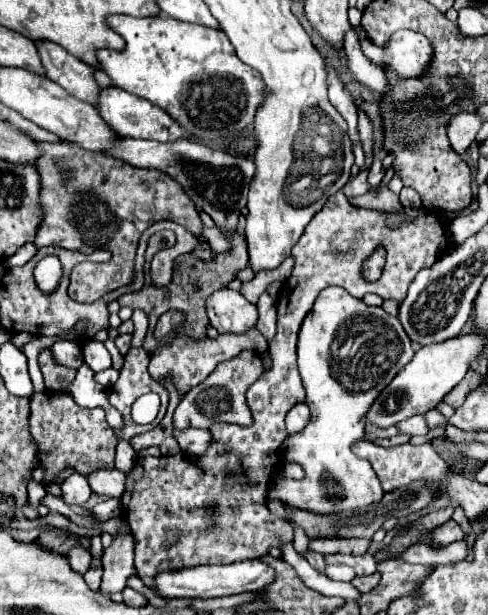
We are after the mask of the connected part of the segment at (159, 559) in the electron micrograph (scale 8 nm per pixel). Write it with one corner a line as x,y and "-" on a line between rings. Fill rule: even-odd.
337,192
335,196
331,196
331,198
325,202
323,210
313,216
311,224
305,228
305,232
303,232
303,236
299,238
299,242
293,246
295,268
293,268
291,278
283,284
283,290
281,290
281,294
279,294
279,302
277,302
277,334
275,334
273,340
269,340
269,352
271,352
271,358
273,358
273,366
271,366
271,370
263,372
263,374
259,376
259,380
247,390
247,404
249,404
249,408
251,408
253,424
251,424
251,426
237,426
237,424
227,424
227,422
215,422
215,424
209,428
209,432
211,432
211,446
209,446
201,456
189,458
189,454
179,452
179,454
173,454
173,456
145,458
145,460
137,460
135,468
127,474
127,488
125,488
123,496
121,496
121,502
123,502
123,512
125,512
127,520
129,520
131,532
133,532
133,536
135,536
135,568
137,568
137,576
143,580
143,584
145,584
147,588
151,588
157,596
161,596
161,594
157,592
157,588
155,588
155,584
153,584
153,578
155,578
159,572
163,572
163,570
181,570
181,568
193,568
193,566
203,566
203,564
233,564
233,562
239,562
239,560
265,556
265,554
269,554
271,548
281,548
283,544
293,542
293,526
291,526
285,518
273,518
273,514
267,510
267,492
269,492
269,484
273,482
271,476
283,468
283,456
279,456
279,452
281,452
283,440
287,438
285,416
287,416
287,412
289,412
295,404
305,402
305,388
303,388
301,376
299,376
299,372
297,372
297,352
295,352
295,350
297,350
297,334
299,334
299,328
301,328
303,318
309,314
309,310
311,310
315,298
319,296
319,292
325,290
327,286
341,286
341,288
345,288
345,290
347,290
351,296
355,296
355,298
363,298
367,292
373,292
373,294
381,296
383,300
397,300
397,302
401,302
401,300
405,298
405,292
407,292
409,284
413,282
413,276
415,276
421,268
433,266
435,260
437,260
437,258
449,248
449,244
451,244
449,228
447,228
449,218
445,218
443,214
439,214
439,212
429,212
429,210
421,210
421,214
419,214
417,218
407,218
405,212
399,210
397,216
399,216
399,220
401,220
401,226
399,226
399,228
389,228
387,222
385,222
385,218
387,218
385,212
381,212
381,210
355,208
355,206
349,204
349,200
347,200
347,196
345,196
343,192
-
379,244
387,250
387,264
385,264
383,276
381,276
381,280
377,280
377,282
365,282
365,280
361,278
361,266
363,266
363,262
369,258
369,254
371,254

